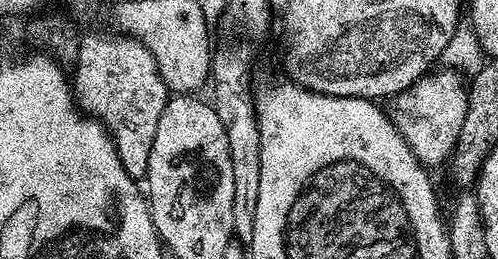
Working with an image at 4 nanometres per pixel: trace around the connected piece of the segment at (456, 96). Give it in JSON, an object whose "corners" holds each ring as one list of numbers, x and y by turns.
{"corners":[[458,70,431,71,419,77,410,87,393,97,388,104,388,115,400,134,408,142,412,154,416,154,423,166,438,164,451,155,460,138,460,126,464,126,468,84]]}

